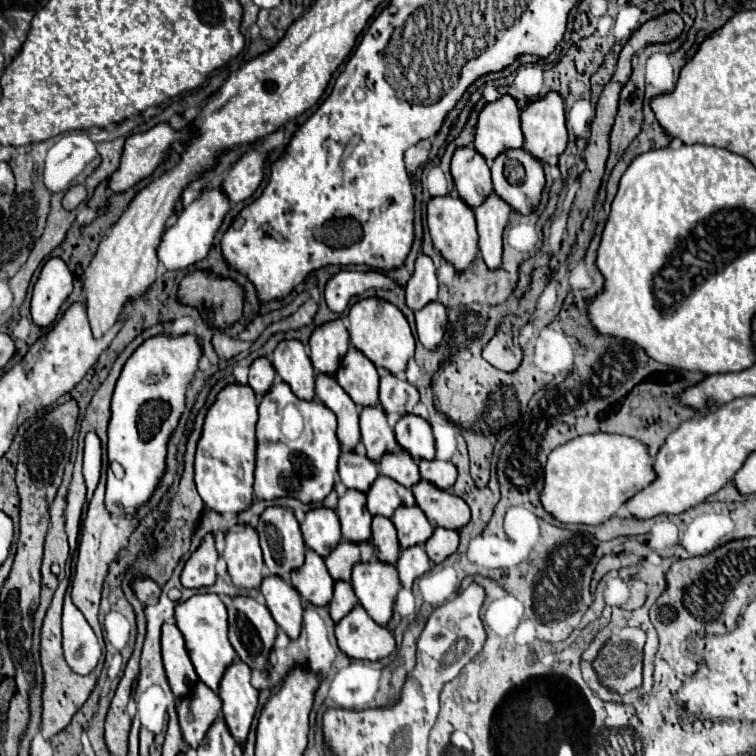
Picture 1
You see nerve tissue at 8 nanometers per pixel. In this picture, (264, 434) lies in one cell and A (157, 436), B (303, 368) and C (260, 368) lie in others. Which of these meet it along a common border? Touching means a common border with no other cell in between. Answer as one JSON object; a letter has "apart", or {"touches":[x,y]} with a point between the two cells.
{"A":"apart","B":{"touches":[293,393]},"C":{"touches":[268,390]}}

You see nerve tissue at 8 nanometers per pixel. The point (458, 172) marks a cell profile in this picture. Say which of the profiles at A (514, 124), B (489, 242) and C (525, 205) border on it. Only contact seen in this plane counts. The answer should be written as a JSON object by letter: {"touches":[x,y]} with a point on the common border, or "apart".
{"A":{"touches":[480,153]},"B":{"touches":[484,201]},"C":{"touches":[490,177]}}

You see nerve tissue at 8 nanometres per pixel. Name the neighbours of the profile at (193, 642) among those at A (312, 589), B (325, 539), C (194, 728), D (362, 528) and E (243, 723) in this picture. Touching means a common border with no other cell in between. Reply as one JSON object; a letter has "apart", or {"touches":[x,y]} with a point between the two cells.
{"A":"apart","B":"apart","C":{"touches":[208,686]},"D":"apart","E":{"touches":[224,674]}}

